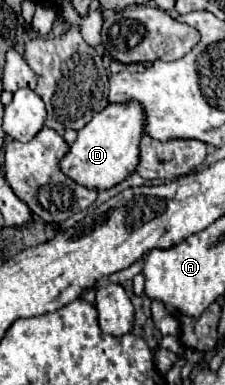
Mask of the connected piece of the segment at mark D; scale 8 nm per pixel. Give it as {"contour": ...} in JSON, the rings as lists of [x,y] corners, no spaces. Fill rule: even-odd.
{"contour":[[[129,100],[121,104],[107,104],[99,114],[91,118],[77,134],[77,140],[71,144],[65,158],[59,162],[63,174],[73,178],[75,182],[105,190],[113,188],[121,180],[125,180],[131,172],[135,172],[139,164],[139,140],[145,128],[145,110],[139,102]]]}

